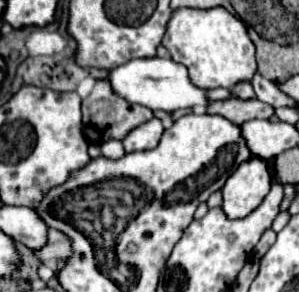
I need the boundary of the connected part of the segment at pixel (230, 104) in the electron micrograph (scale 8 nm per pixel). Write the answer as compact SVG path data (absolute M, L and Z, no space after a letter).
M236 98L212 102L212 106L208 106L206 112L218 114L236 126L240 126L252 118L270 118L274 114L270 104L264 104L260 100L236 100Z

